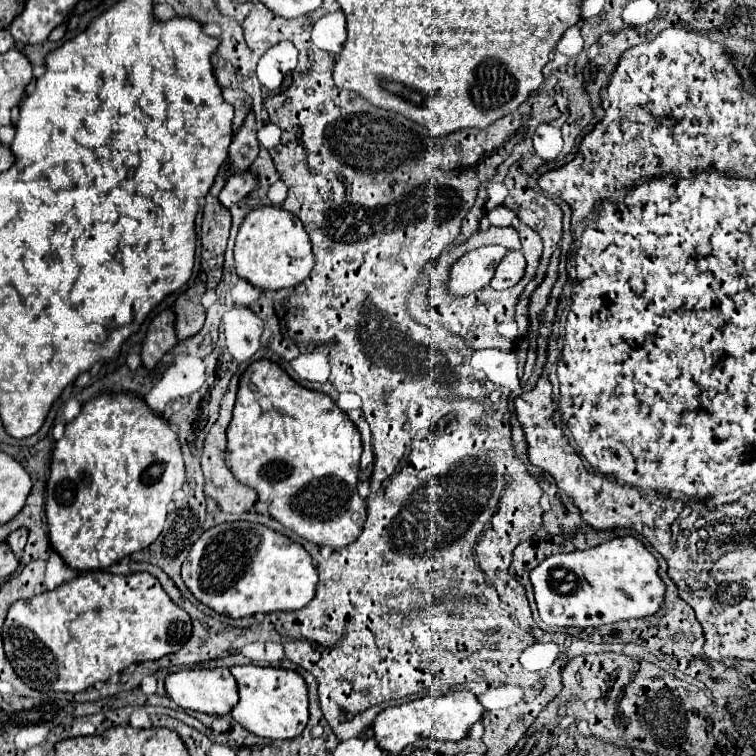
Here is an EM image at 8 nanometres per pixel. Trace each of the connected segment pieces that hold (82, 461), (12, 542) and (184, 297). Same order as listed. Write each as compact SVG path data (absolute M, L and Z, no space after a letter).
M98 394L92 400L88 400L86 404L82 404L80 414L66 424L64 436L60 440L56 440L54 450L52 450L52 464L50 464L50 478L46 482L46 524L48 524L48 536L52 542L52 548L62 556L62 560L72 566L78 572L86 572L86 570L100 570L100 568L108 568L110 564L120 562L124 556L148 548L162 532L164 528L164 520L166 520L166 506L172 500L172 494L182 488L186 480L186 472L184 472L184 456L182 456L182 448L180 448L180 440L176 434L174 424L170 424L164 416L156 414L150 410L150 406L146 404L144 398L138 396L126 396L126 394L116 394L116 396L108 396L108 394Z
M20 528L16 532L12 532L8 538L6 538L6 544L10 546L10 550L20 556L22 554L22 548L26 546L26 538L28 538L28 530L26 528Z
M194 284L186 292L182 292L174 304L176 308L176 334L178 340L194 336L204 324L204 308L200 304L200 296L206 290L204 284Z

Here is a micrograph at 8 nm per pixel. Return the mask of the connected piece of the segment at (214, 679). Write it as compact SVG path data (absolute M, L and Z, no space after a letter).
M188 668L180 672L172 672L166 676L166 696L174 700L184 710L206 712L212 716L228 714L238 702L236 680L228 668Z

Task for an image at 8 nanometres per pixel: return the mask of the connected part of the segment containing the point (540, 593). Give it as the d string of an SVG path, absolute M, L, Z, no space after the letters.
M618 536L588 550L548 556L530 572L530 580L544 624L588 628L656 614L666 590L656 570L656 558L640 540Z

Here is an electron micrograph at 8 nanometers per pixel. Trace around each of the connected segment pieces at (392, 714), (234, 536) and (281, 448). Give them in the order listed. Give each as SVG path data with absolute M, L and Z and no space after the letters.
M452 690L446 694L428 694L412 702L390 706L374 718L374 740L386 752L400 754L408 744L418 738L436 738L436 740L462 740L468 736L468 730L474 722L482 718L482 704L468 690Z
M228 522L228 524L218 524L218 526L210 528L210 530L206 530L206 532L194 542L194 546L190 548L190 552L188 552L188 556L186 556L184 564L182 564L182 580L184 580L184 584L188 586L188 590L190 590L204 606L208 606L208 608L212 608L214 612L218 612L218 614L222 614L222 616L228 616L228 618L244 618L244 616L254 616L254 614L258 614L258 612L268 614L268 612L276 612L276 610L300 610L300 608L304 608L304 606L314 598L314 590L316 590L316 584L318 584L318 570L316 570L316 566L312 564L310 554L308 554L296 540L292 540L292 538L288 538L288 536L284 536L284 534L280 534L280 532L264 526L264 524L256 524L256 522Z
M270 360L252 362L242 374L234 416L228 426L226 466L238 482L258 492L258 498L268 504L270 516L288 530L318 546L334 548L344 548L360 536L368 510L366 500L358 494L360 454L358 428L328 394L300 386L282 366Z

